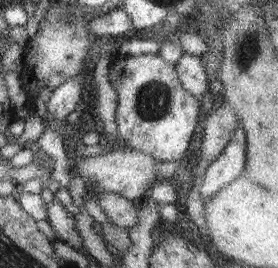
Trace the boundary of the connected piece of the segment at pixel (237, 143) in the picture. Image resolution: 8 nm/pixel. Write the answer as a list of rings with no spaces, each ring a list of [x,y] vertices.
[[[241,123],[234,130],[224,151],[208,166],[204,178],[197,182],[204,203],[208,195],[220,191],[224,185],[240,178],[244,171],[244,163],[246,163],[246,138]]]

